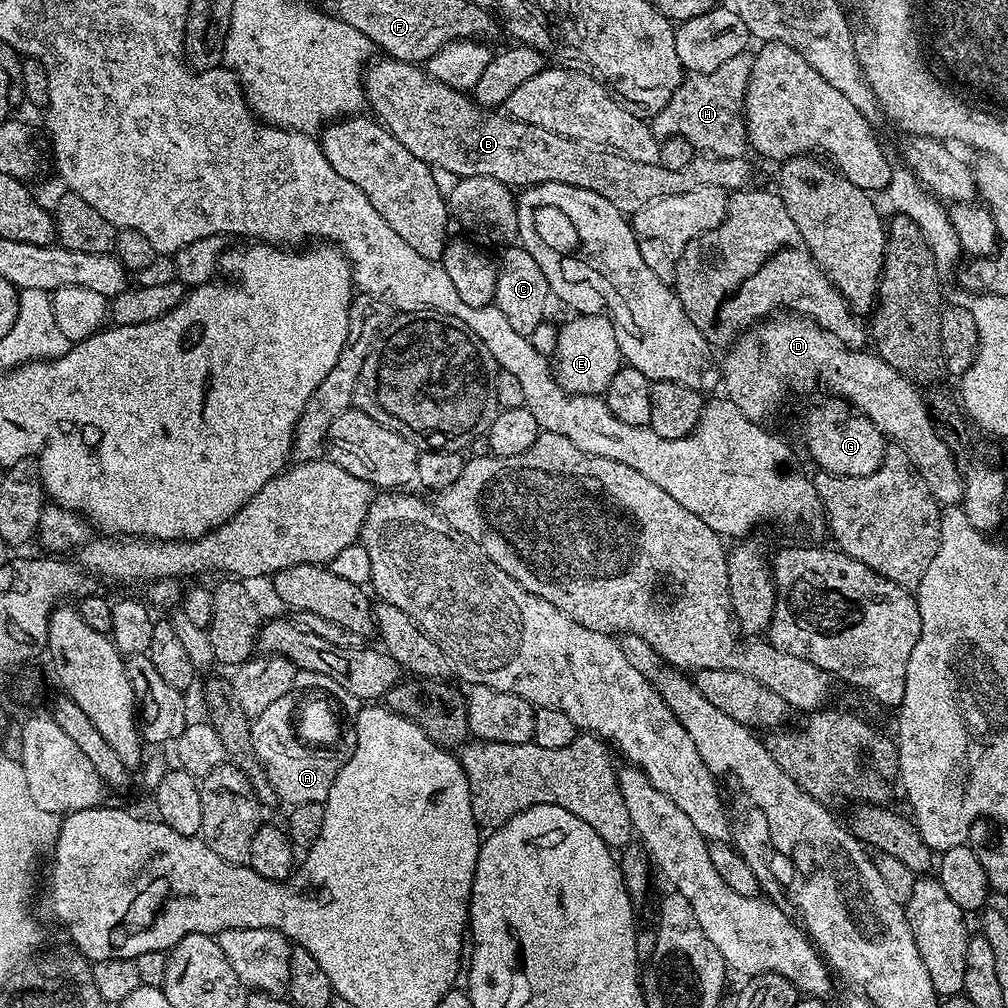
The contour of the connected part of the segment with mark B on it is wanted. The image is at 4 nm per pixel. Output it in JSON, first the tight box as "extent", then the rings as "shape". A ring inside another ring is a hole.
{"extent":[364,59,753,214],"shape":[[[381,59],[377,64],[369,63],[364,72],[367,107],[376,111],[375,119],[411,154],[433,170],[449,172],[452,178],[485,176],[516,190],[550,182],[569,184],[602,194],[610,206],[625,214],[642,210],[642,206],[658,198],[682,194],[698,186],[743,190],[753,183],[752,168],[744,156],[722,158],[700,154],[682,170],[666,170],[658,162],[634,162],[620,152],[571,140],[525,120],[485,114],[465,93],[438,82],[419,63]]]}

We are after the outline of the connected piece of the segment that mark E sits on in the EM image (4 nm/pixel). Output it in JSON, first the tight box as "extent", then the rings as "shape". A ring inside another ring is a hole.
{"extent":[554,314,622,396],"shape":[[[579,314],[571,317],[564,325],[560,324],[556,333],[557,344],[554,351],[554,375],[557,382],[566,389],[579,396],[600,396],[608,391],[614,374],[622,367],[622,357],[618,338],[614,334],[614,326],[607,316],[581,316]]]}

